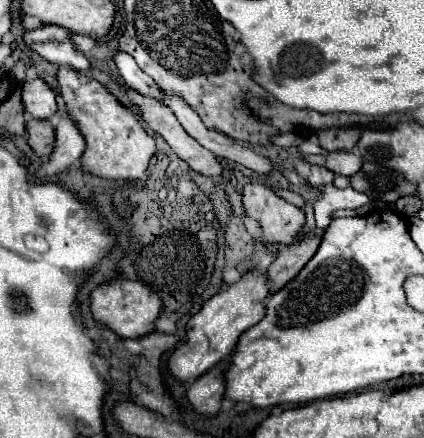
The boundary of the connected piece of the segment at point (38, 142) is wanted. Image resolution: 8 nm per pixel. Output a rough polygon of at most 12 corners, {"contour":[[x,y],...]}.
{"contour":[[28,120],[28,144],[42,158],[56,140],[48,120]]}

